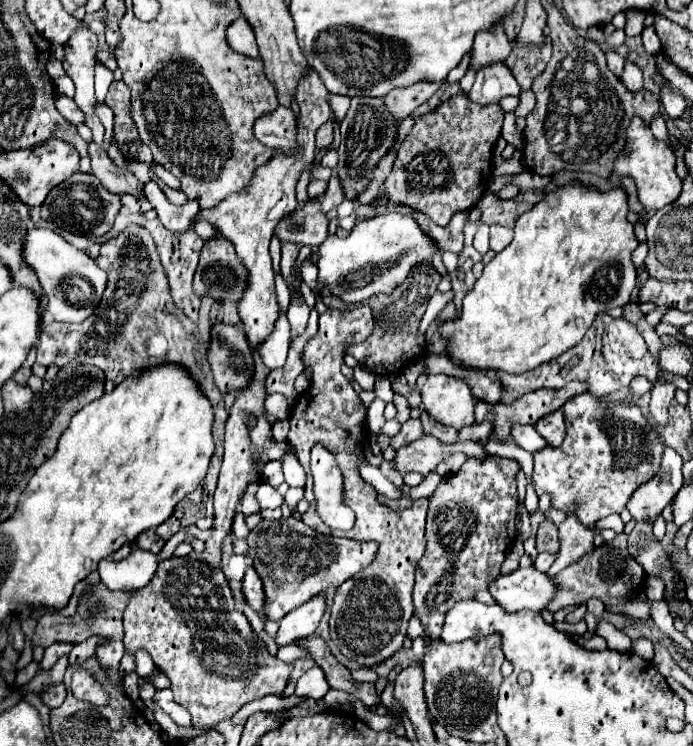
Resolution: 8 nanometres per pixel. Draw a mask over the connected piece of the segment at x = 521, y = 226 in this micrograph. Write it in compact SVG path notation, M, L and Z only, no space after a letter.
M570 183L558 191L550 191L532 211L522 215L516 221L512 243L484 267L482 277L476 279L474 287L464 297L462 313L454 321L442 321L438 325L452 363L476 371L506 371L516 375L532 371L562 355L582 341L600 311L600 303L592 297L588 285L592 283L594 273L604 265L614 265L620 271L614 301L626 305L636 281L636 267L632 265L630 255L638 247L634 227L628 223L626 213L628 201L624 189L618 187L598 193L582 183Z

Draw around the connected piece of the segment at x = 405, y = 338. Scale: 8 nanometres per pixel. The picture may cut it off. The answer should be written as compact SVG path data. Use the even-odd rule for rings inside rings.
M418 263L408 273L408 279L404 279L404 283L400 283L400 287L396 287L390 295L374 295L366 299L364 303L372 309L374 315L374 329L366 341L348 347L348 353L376 375L398 373L410 359L420 357L426 349L426 343L424 335L418 337L418 325L426 311L428 299L436 293L440 279L442 277L432 263Z

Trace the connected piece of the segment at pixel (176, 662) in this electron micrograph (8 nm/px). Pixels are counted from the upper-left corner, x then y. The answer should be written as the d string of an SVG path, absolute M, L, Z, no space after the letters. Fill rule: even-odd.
M188 555L184 559L172 557L158 563L152 581L144 589L138 589L130 597L124 609L124 631L126 631L124 647L130 653L146 649L152 655L154 663L172 681L174 701L190 711L194 727L200 729L212 727L222 719L232 717L242 705L254 699L262 699L266 695L280 695L292 671L292 663L282 663L278 657L268 655L266 647L252 633L248 619L246 619L246 631L238 631L238 627L230 625L232 619L246 619L246 617L236 611L226 579L222 577L222 573L214 573L204 563L196 561L194 555Z

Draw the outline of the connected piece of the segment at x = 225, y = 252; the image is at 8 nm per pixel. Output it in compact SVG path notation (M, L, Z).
M218 233L216 239L204 243L202 253L200 253L200 263L198 263L198 269L194 275L194 291L200 297L212 295L214 299L222 301L224 303L224 323L228 323L228 325L240 325L236 303L246 289L246 281L248 281L248 273L244 271L240 259L236 257L236 251L232 249L232 243L228 239L224 239Z

